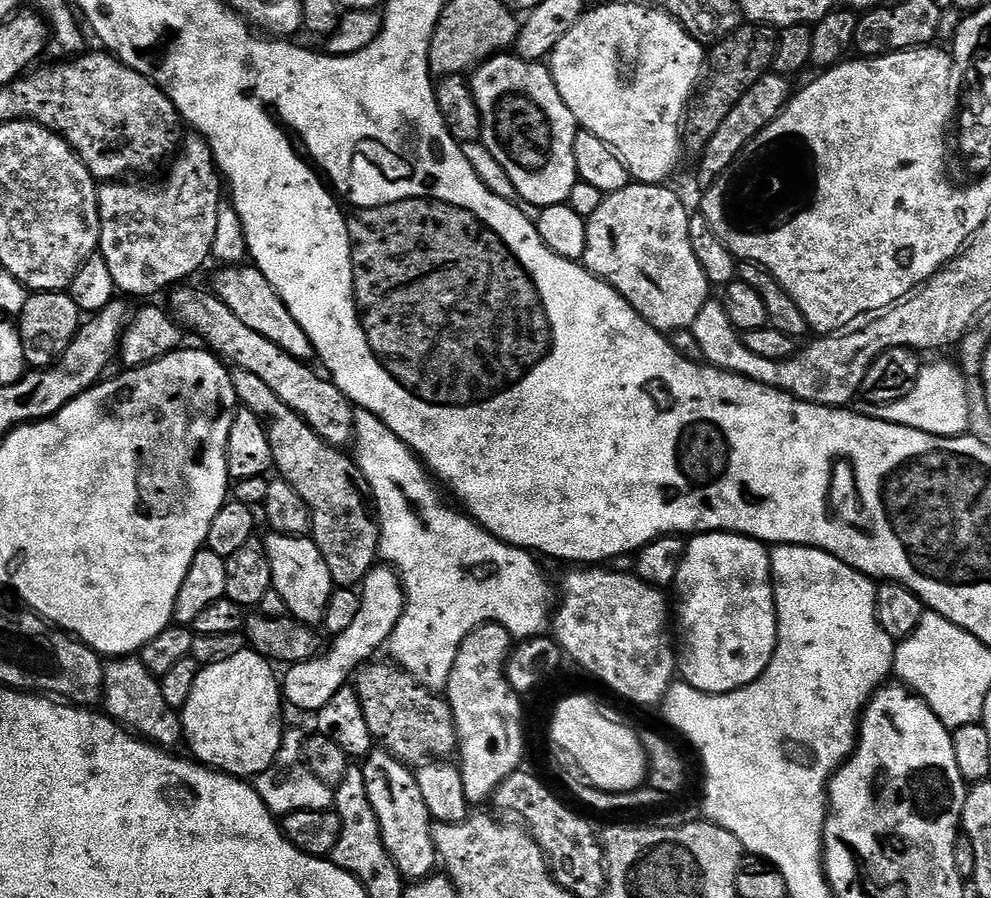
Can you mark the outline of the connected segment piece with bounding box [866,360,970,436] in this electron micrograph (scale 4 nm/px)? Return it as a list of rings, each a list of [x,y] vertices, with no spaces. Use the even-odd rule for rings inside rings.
[[[940,360],[937,364],[925,363],[918,374],[918,382],[906,398],[889,404],[867,405],[867,415],[875,420],[885,420],[898,426],[922,430],[935,436],[962,436],[968,432],[970,402],[968,401],[969,381],[955,363]]]

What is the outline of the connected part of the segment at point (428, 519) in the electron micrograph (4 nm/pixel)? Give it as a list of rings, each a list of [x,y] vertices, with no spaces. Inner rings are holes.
[[[365,408],[355,409],[354,430],[352,434],[354,437],[354,449],[356,448],[356,452],[354,451],[354,459],[360,468],[360,473],[362,473],[368,483],[368,491],[371,495],[374,511],[378,517],[380,526],[379,559],[383,563],[395,568],[396,575],[400,577],[400,585],[404,588],[404,613],[386,645],[386,652],[389,652],[393,656],[389,657],[399,667],[403,668],[405,672],[409,672],[422,686],[433,690],[444,690],[448,687],[450,670],[454,666],[454,658],[458,654],[462,642],[478,626],[482,626],[483,624],[501,624],[517,641],[530,640],[545,635],[549,631],[550,617],[554,612],[554,596],[552,600],[552,588],[548,585],[547,578],[540,573],[539,566],[536,565],[537,557],[529,549],[516,548],[513,544],[507,544],[506,542],[502,542],[497,536],[492,536],[483,526],[477,524],[471,516],[465,514],[463,511],[457,510],[455,512],[454,509],[447,508],[444,505],[443,498],[440,497],[441,489],[434,483],[433,477],[430,475],[428,469],[425,468],[423,460],[412,451],[410,446],[406,446],[406,442],[402,442],[398,438],[398,434],[394,434],[394,430],[390,430],[377,416],[370,414],[370,410],[366,410]]]

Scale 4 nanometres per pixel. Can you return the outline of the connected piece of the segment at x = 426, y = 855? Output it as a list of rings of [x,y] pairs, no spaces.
[[[383,750],[370,753],[362,767],[366,778],[366,794],[370,794],[370,806],[378,818],[382,842],[394,866],[398,866],[405,881],[425,880],[437,871],[438,857],[432,841],[434,821],[430,810],[426,810],[422,790],[418,790],[415,771]]]

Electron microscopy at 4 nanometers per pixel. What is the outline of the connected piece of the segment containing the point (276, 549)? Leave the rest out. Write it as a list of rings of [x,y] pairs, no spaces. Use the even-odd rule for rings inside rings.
[[[268,534],[262,540],[270,570],[272,571],[272,587],[282,594],[287,615],[302,624],[320,626],[324,623],[326,606],[330,602],[333,590],[330,570],[318,550],[318,546],[308,536],[278,536]]]

